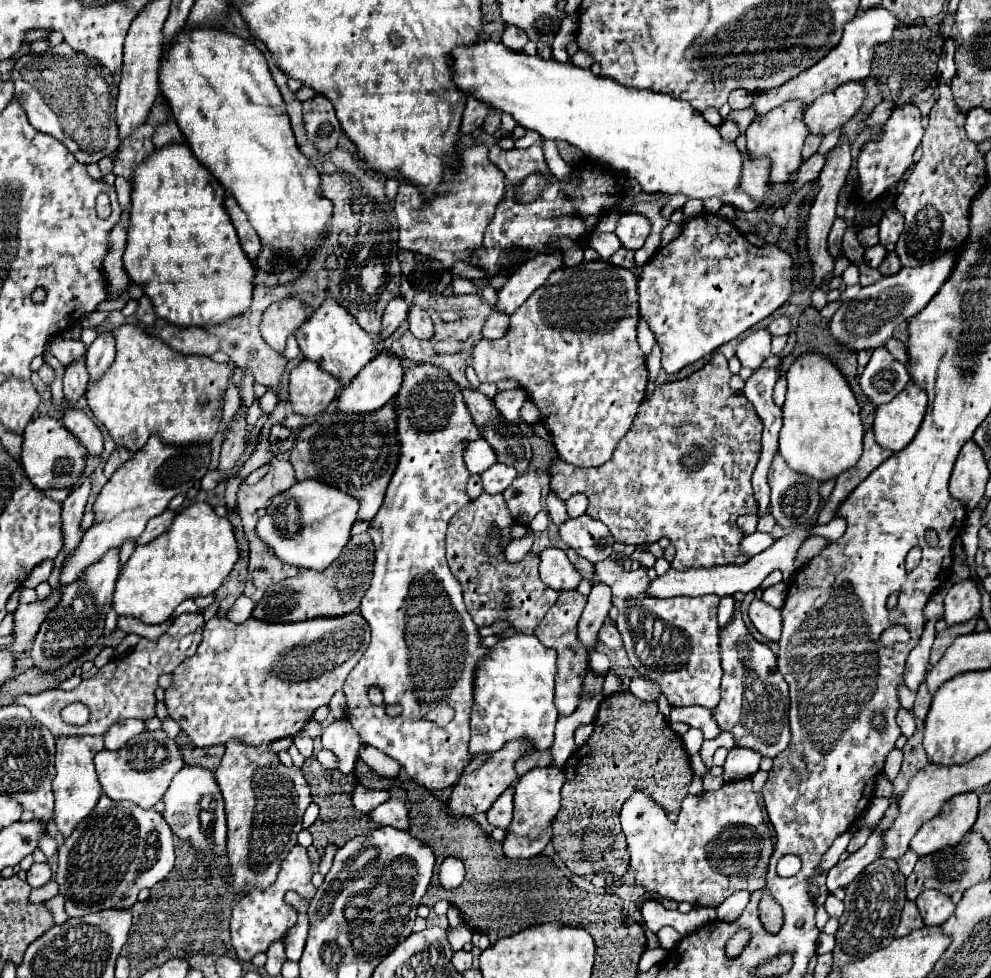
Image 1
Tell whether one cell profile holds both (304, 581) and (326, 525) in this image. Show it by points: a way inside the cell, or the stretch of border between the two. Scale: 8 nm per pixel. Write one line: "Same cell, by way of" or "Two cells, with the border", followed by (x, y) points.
Two cells, with the border (299, 569), (326, 570), (336, 561), (337, 556), (345, 549), (347, 542), (352, 537)

